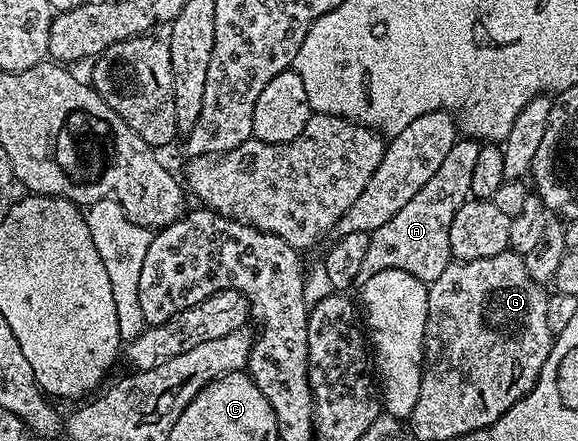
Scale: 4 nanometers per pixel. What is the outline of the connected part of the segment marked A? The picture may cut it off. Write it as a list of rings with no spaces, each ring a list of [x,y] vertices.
[[[474,139],[456,140],[449,155],[445,155],[441,167],[437,167],[433,179],[429,179],[429,183],[425,183],[425,187],[421,187],[421,191],[417,191],[417,195],[413,195],[413,199],[409,199],[409,203],[405,203],[405,207],[401,207],[401,211],[397,211],[397,215],[389,219],[389,223],[381,223],[381,227],[372,231],[361,266],[360,282],[368,281],[373,275],[377,275],[377,271],[405,271],[430,283],[437,279],[437,275],[441,275],[441,271],[445,271],[445,267],[453,260],[449,247],[449,227],[453,224],[453,215],[457,215],[459,208],[471,197],[470,183],[480,146],[480,142]]]

